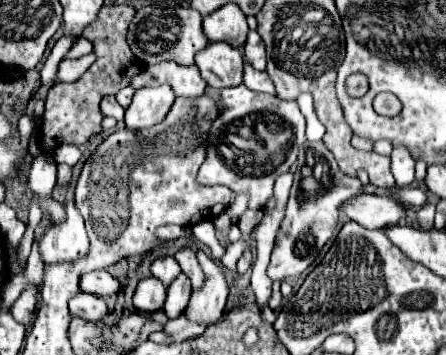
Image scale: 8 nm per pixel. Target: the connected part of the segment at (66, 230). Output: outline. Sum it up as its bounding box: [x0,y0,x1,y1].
[38,204,88,264]

